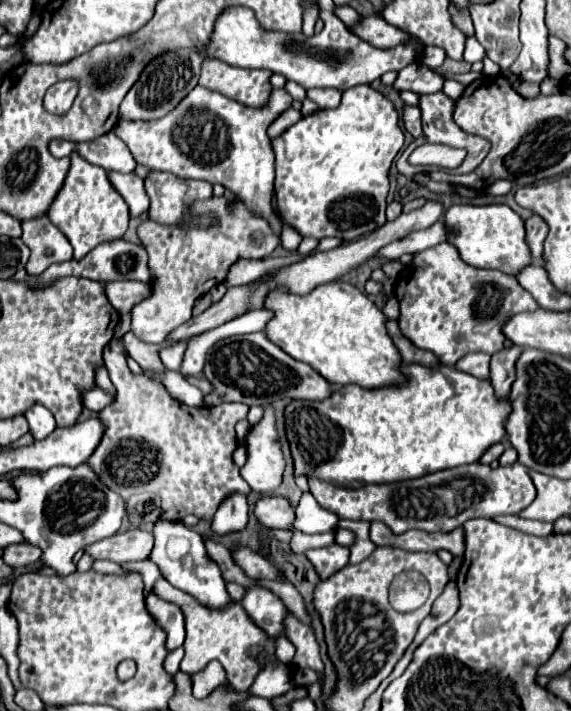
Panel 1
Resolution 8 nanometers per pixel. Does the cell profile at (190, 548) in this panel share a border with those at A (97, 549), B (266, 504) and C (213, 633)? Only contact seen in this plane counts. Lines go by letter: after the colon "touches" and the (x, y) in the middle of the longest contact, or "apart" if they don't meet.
A: touches (153, 542)
B: apart
C: touches (194, 596)

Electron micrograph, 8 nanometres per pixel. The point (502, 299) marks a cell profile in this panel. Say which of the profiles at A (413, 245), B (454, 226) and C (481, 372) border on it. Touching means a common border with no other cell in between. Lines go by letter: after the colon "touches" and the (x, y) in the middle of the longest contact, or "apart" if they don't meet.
A: touches (430, 247)
B: touches (474, 265)
C: touches (471, 353)

